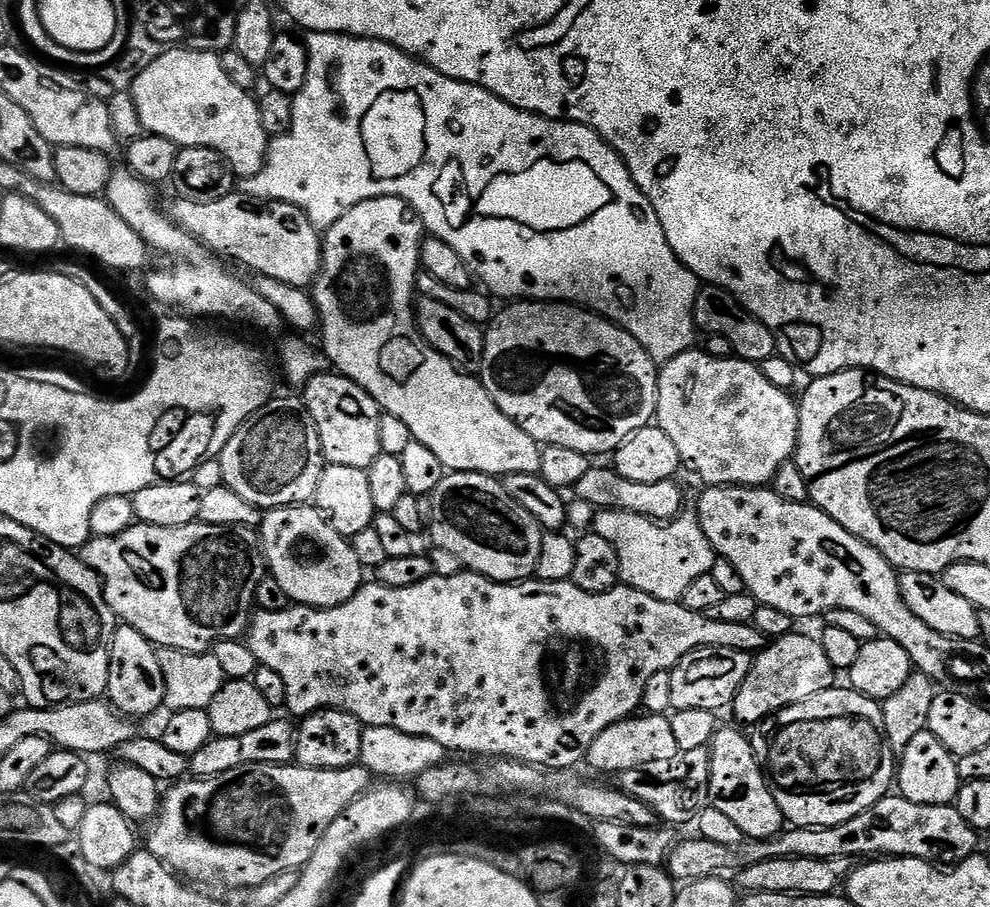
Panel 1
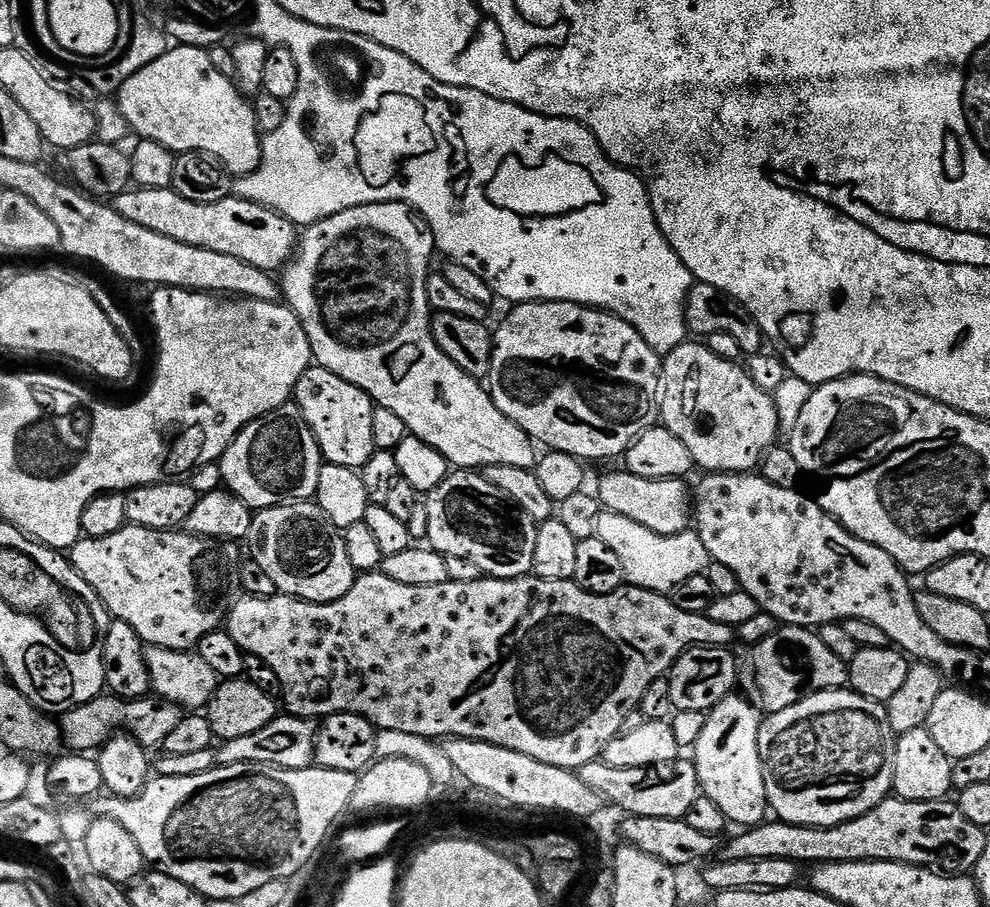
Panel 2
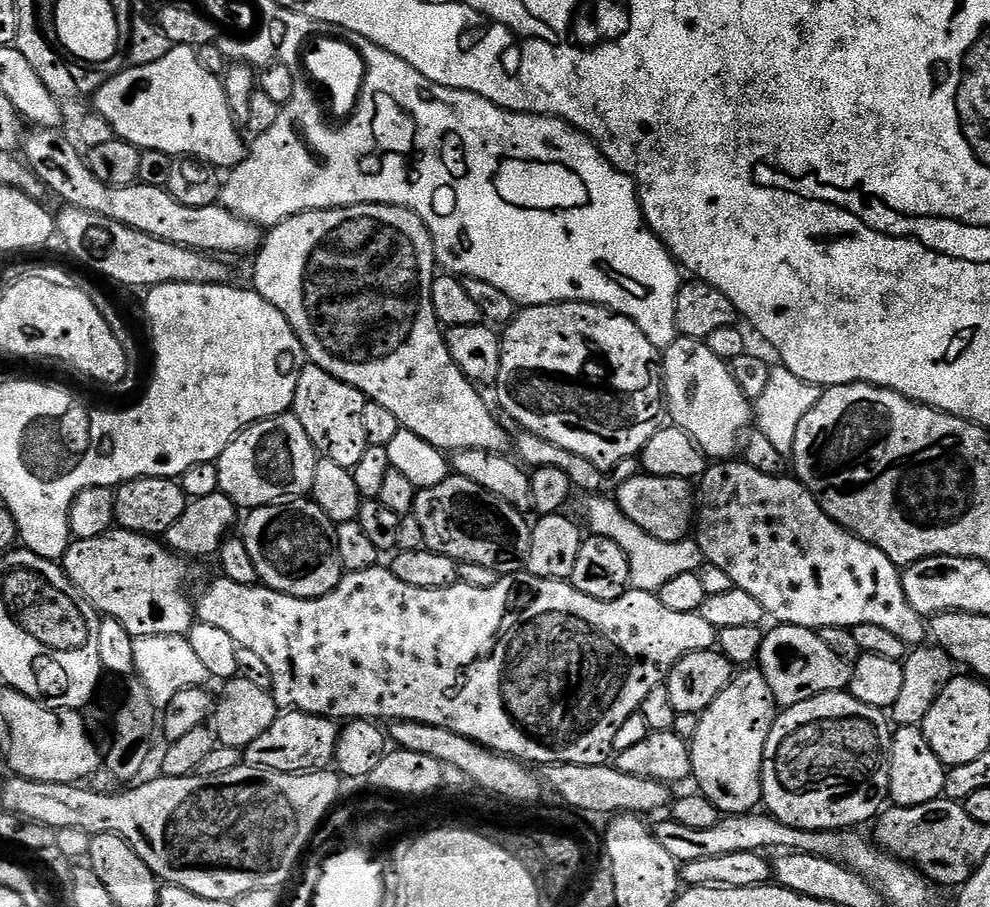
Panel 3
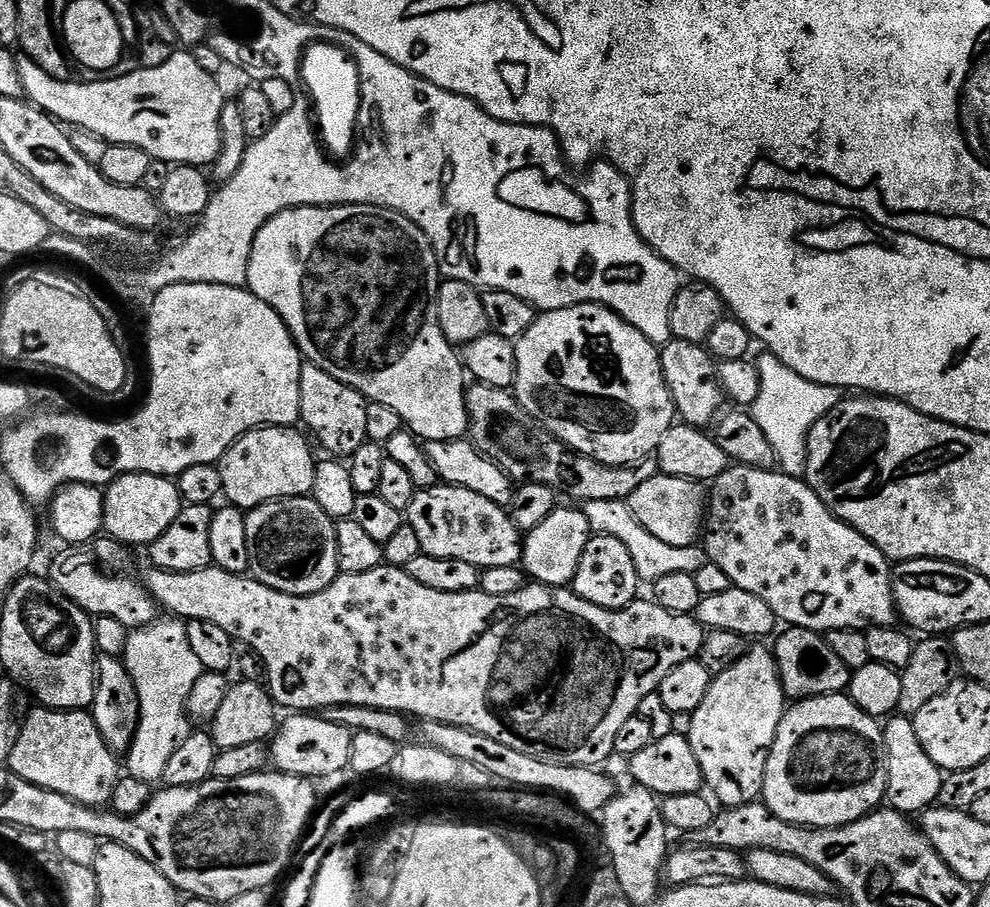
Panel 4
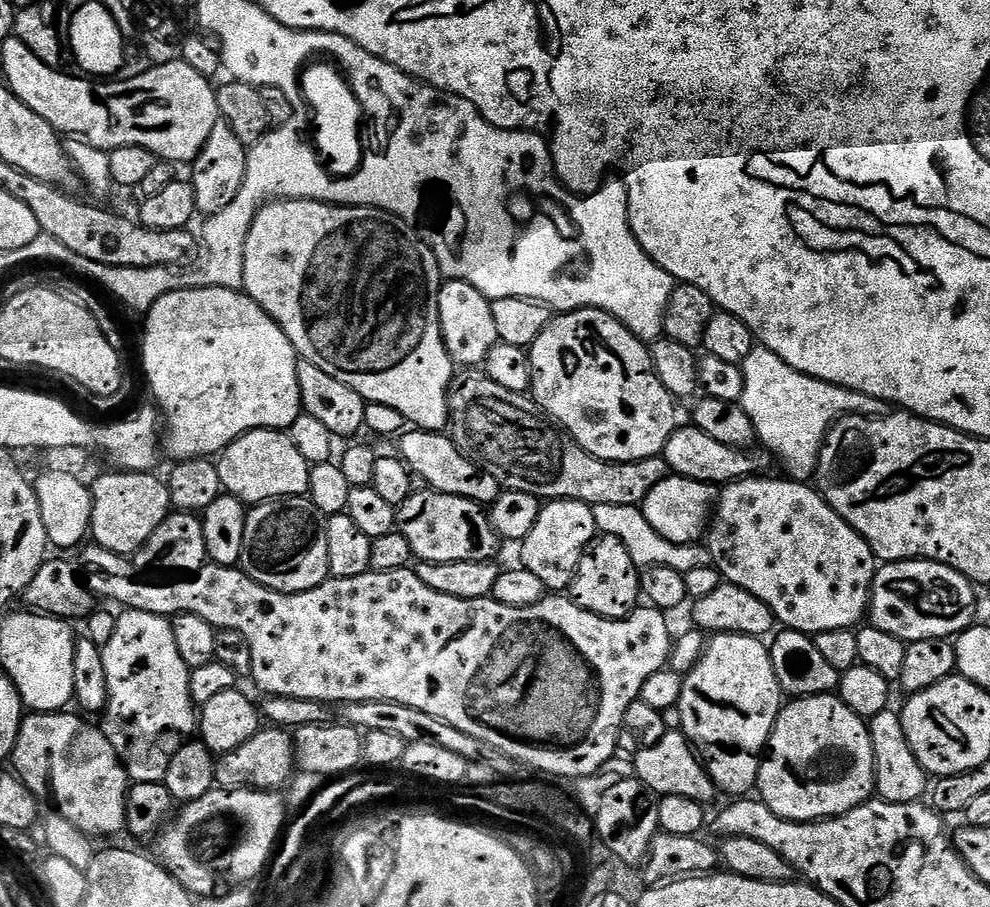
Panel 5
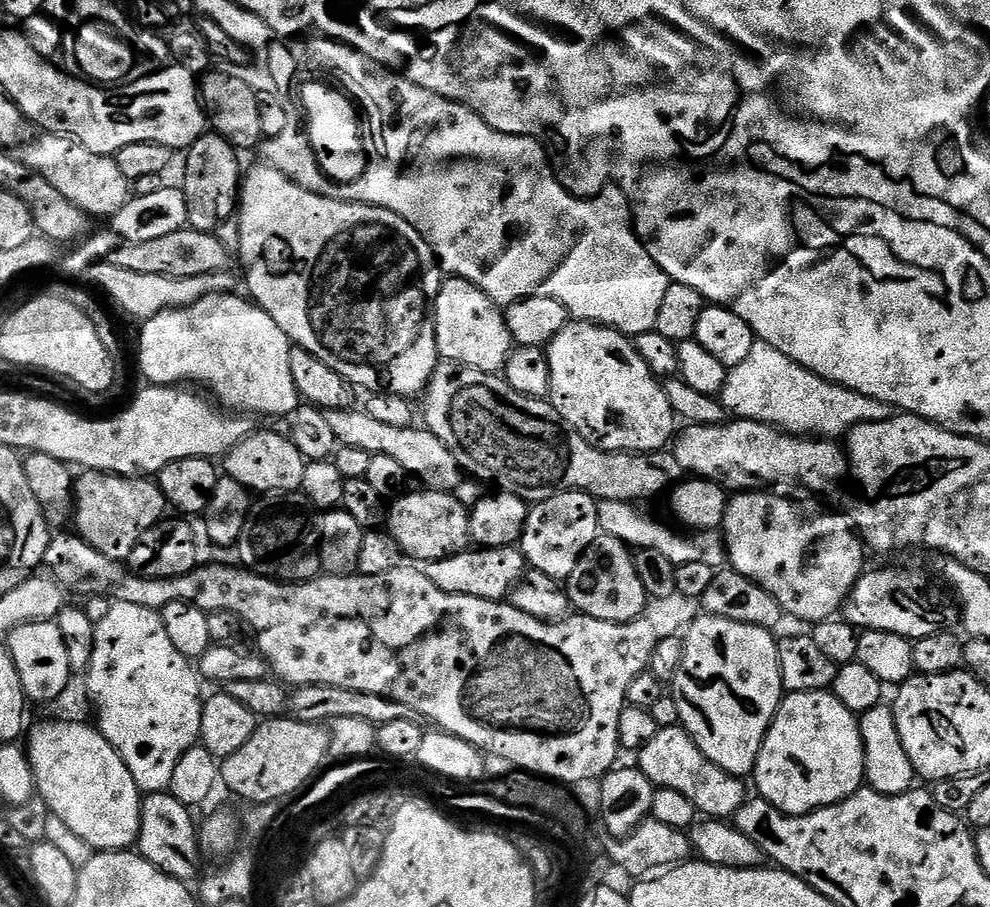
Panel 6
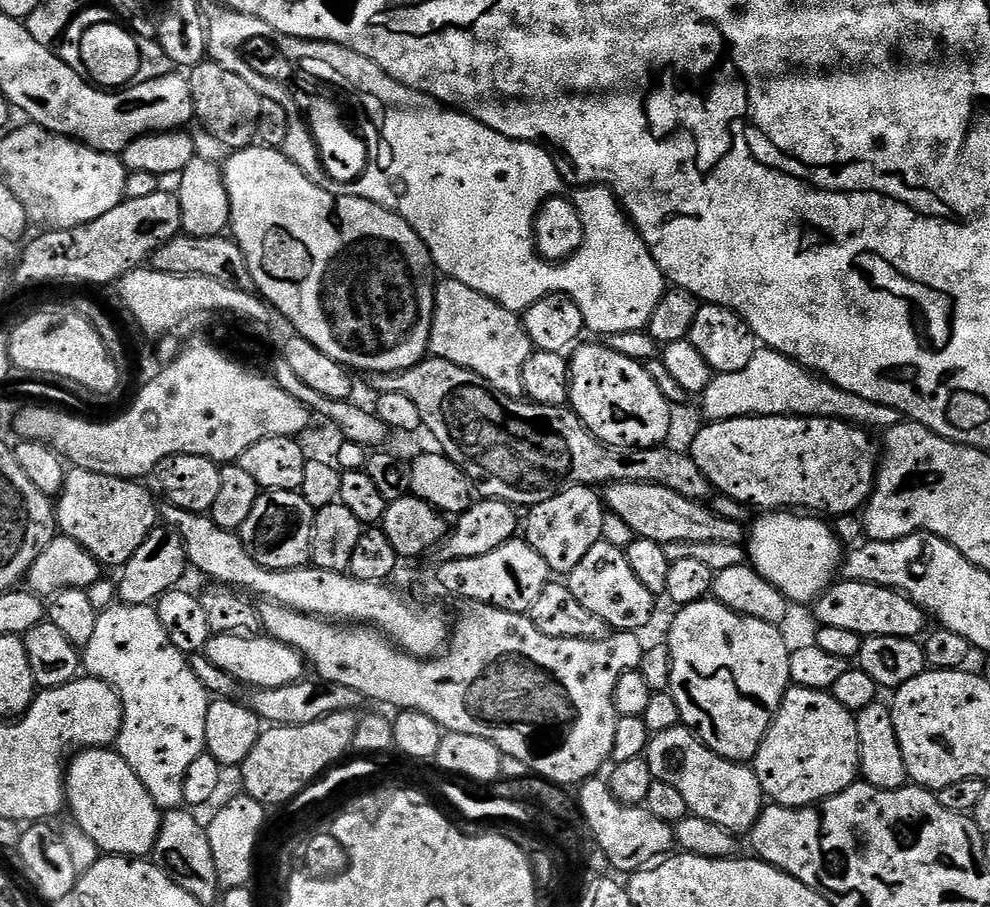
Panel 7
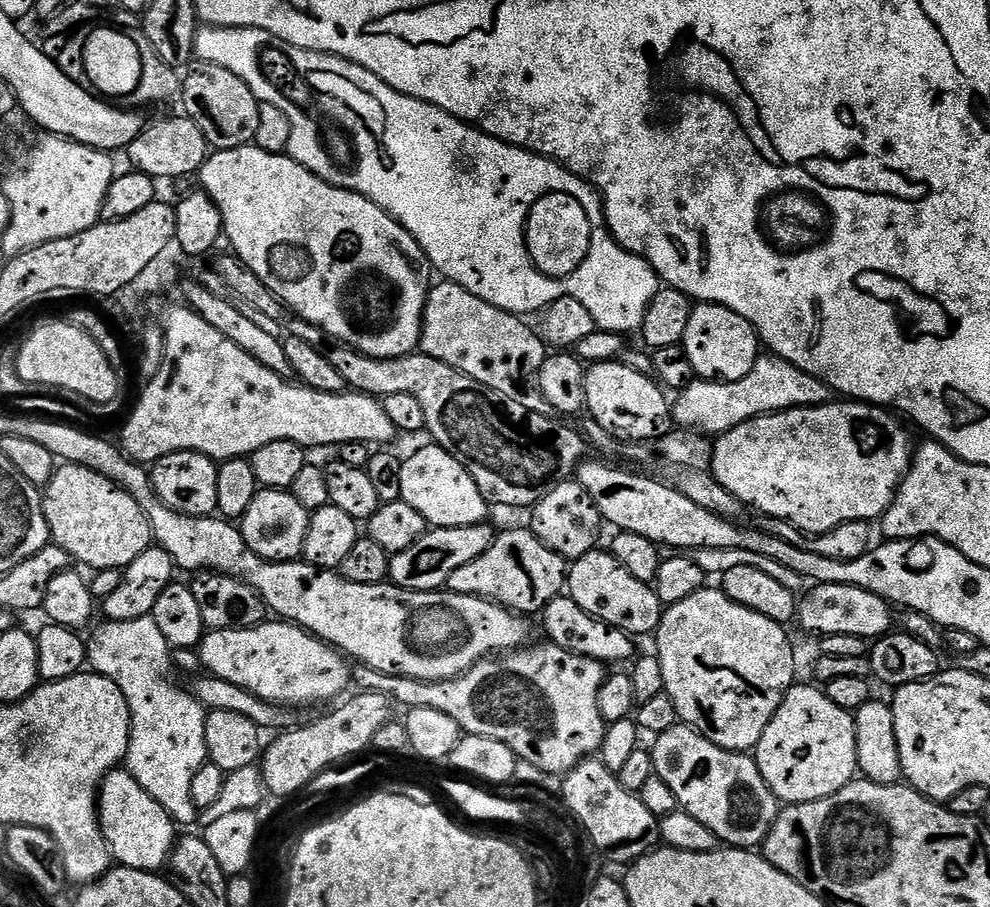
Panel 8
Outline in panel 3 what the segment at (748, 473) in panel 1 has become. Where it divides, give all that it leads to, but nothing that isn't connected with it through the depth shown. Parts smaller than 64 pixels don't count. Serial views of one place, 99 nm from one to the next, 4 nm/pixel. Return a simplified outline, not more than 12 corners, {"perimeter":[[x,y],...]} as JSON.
{"perimeter":[[680,336],[663,349],[671,423],[733,459],[754,408],[729,361]]}

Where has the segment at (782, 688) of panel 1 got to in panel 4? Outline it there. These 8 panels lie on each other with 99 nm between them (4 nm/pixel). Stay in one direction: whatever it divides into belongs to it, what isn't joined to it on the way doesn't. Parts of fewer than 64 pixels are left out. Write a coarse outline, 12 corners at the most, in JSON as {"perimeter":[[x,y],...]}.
{"perimeter":[[821,633],[775,637],[789,701],[847,689],[850,670]]}

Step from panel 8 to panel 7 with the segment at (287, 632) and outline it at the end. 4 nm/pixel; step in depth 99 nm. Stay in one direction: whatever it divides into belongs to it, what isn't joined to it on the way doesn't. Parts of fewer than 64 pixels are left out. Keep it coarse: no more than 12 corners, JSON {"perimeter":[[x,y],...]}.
{"perimeter":[[267,634],[213,636],[206,654],[253,689],[305,679],[306,661]]}

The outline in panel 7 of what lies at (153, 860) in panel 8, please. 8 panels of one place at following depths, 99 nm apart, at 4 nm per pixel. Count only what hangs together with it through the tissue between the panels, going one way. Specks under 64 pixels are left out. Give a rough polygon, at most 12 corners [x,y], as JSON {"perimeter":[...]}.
{"perimeter":[[119,752],[66,764],[75,827],[101,853],[144,858],[158,838],[155,795]]}

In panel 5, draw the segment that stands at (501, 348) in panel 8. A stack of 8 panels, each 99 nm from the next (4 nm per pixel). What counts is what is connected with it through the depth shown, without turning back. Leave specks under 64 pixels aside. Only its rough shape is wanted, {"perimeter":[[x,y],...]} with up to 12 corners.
{"perimeter":[[445,279],[440,333],[453,365],[483,365],[500,343],[492,301]]}

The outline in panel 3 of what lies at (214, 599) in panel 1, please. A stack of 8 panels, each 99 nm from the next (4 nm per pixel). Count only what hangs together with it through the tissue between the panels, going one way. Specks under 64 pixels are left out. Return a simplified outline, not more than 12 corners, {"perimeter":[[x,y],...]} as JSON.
{"perimeter":[[73,539],[64,573],[137,636],[187,636],[188,568],[167,543]]}

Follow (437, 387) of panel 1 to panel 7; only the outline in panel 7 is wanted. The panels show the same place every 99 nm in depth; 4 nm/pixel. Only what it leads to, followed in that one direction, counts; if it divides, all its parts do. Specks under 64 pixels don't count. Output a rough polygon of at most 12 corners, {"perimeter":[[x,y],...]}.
{"perimeter":[[231,153],[256,292],[357,373],[429,355],[437,277],[397,212]]}

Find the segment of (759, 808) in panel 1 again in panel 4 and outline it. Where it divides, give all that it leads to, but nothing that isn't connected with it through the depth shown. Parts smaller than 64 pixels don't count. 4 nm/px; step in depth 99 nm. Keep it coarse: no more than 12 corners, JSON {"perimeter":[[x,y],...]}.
{"perimeter":[[776,657],[715,673],[687,738],[724,808],[761,799],[785,711]]}

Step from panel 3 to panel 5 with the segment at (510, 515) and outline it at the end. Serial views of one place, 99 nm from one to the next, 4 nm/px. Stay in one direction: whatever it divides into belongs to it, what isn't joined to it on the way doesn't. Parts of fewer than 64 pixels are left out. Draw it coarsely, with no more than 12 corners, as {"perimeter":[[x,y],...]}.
{"perimeter":[[413,491],[396,510],[412,555],[495,561],[502,541],[470,498]]}

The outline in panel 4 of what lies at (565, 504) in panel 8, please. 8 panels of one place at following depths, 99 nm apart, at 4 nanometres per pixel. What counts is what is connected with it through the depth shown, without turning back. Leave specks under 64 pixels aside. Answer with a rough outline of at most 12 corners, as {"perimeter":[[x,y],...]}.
{"perimeter":[[557,506],[523,537],[523,571],[568,588],[593,535],[579,507]]}

